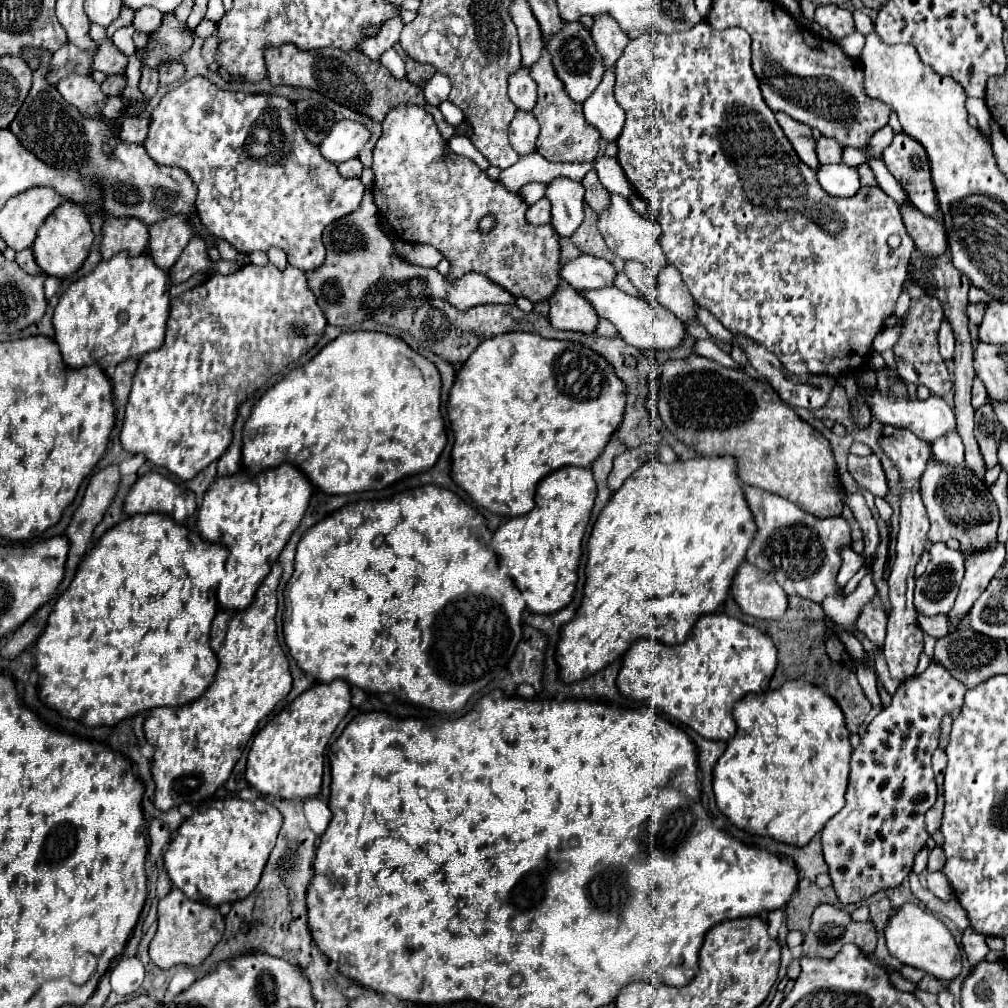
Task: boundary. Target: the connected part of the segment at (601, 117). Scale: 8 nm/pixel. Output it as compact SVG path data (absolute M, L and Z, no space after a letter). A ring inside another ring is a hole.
M609 70L609 74L603 76L603 82L597 86L597 90L583 104L583 114L587 122L595 126L599 134L609 142L619 138L625 124L625 112L621 110L621 106L617 106L613 86L615 86L615 74L613 70Z

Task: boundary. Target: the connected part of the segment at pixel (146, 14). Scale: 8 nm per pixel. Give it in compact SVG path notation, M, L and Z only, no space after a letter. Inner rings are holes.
M141 8L135 12L135 18L133 18L135 30L145 34L153 34L161 26L161 22L163 22L163 14L153 8Z

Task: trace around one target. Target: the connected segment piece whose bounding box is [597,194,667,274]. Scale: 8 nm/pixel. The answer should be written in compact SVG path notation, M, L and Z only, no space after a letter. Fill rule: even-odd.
M611 194L611 202L609 206L599 212L599 218L597 218L597 230L601 232L601 236L605 238L609 250L613 250L613 254L617 254L619 258L623 260L635 260L635 262L641 262L643 266L647 266L647 270L651 270L653 274L657 274L665 264L665 254L661 250L661 244L659 244L659 226L653 222L653 220L647 220L643 216L639 216L627 198L621 198L617 194Z

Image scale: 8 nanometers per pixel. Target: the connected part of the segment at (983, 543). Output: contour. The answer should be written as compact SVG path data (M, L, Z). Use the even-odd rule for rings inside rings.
M929 464L921 476L921 498L931 522L931 542L945 542L949 538L957 538L961 542L961 552L979 552L997 542L997 504L993 502L987 486L981 484L967 466L963 466L961 470L945 470L945 466L941 464Z

